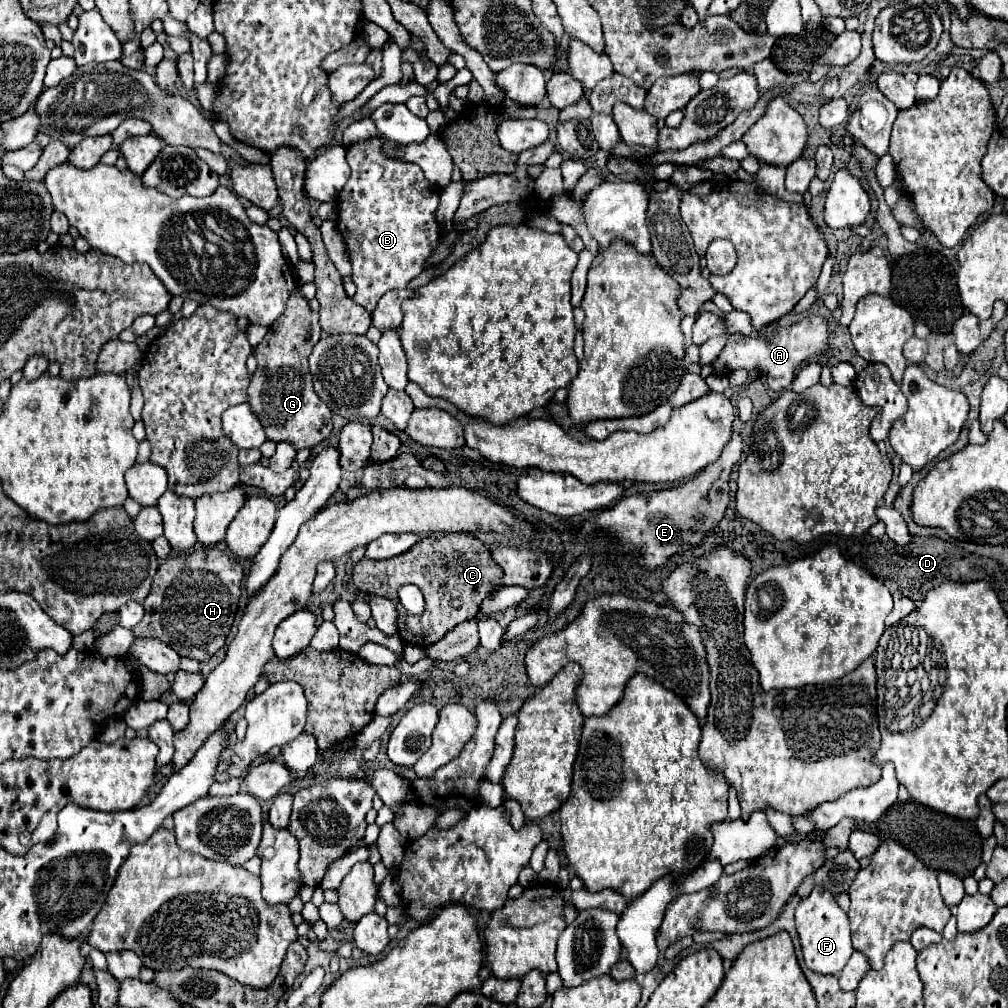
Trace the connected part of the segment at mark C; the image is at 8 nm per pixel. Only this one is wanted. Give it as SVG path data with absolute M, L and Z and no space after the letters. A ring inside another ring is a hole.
M445 534L443 538L423 538L419 544L415 544L409 552L401 556L387 558L387 560L363 558L357 562L357 566L353 566L353 582L359 590L371 592L371 594L377 592L395 602L397 612L399 612L399 618L397 618L399 636L405 644L411 644L411 646L417 646L417 644L431 646L439 642L457 624L475 618L475 614L479 612L481 600L489 596L491 592L503 588L501 578L503 578L503 570L491 558L491 550L479 538L471 534ZM437 562L445 562L445 570L447 570L445 582L439 580ZM403 584L415 584L423 592L427 610L421 616L409 614L401 606L397 598L397 590ZM453 598L461 600L459 608L451 606Z

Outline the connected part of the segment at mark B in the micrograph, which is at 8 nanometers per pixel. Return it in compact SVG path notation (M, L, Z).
M377 136L347 146L351 178L343 186L337 200L337 230L345 240L349 260L353 266L351 278L357 286L357 294L353 296L353 300L367 312L373 312L373 308L385 292L393 288L405 288L413 278L417 278L427 268L427 260L431 258L431 254L439 248L441 238L439 222L435 218L441 194L439 186L429 184L429 180L425 180L417 164L405 162L401 158L389 158L383 146L383 140Z

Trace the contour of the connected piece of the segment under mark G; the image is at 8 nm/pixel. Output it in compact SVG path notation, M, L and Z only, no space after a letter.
M297 292L287 302L287 310L281 318L277 318L271 326L267 336L259 346L255 346L253 354L257 358L257 370L253 372L247 396L249 406L253 408L255 416L261 420L267 440L279 444L289 442L295 450L311 450L321 444L329 432L333 430L331 410L313 390L313 380L309 374L309 352L315 348L321 336L319 314L311 312L305 298Z

